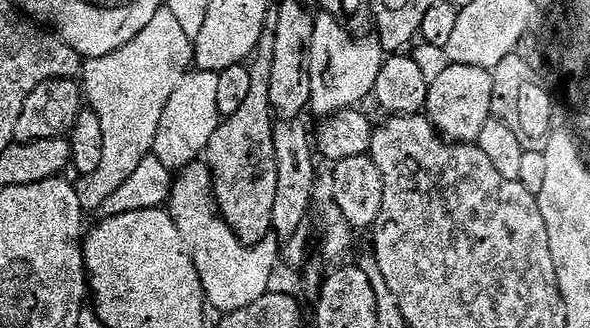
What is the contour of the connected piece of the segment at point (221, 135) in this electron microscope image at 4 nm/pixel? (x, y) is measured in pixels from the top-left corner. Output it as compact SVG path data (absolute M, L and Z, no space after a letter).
M254 88L245 104L249 108L235 112L235 116L220 123L204 157L213 173L213 197L220 216L243 244L254 246L273 234L271 214L275 208L275 188L279 188L279 172L273 131L257 126L257 114L252 110L252 106L269 106L268 89Z

